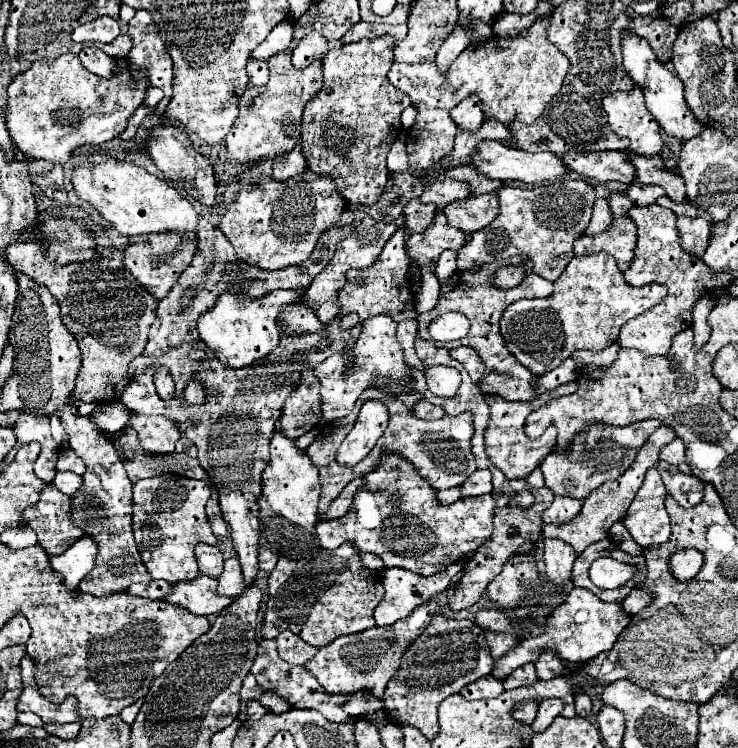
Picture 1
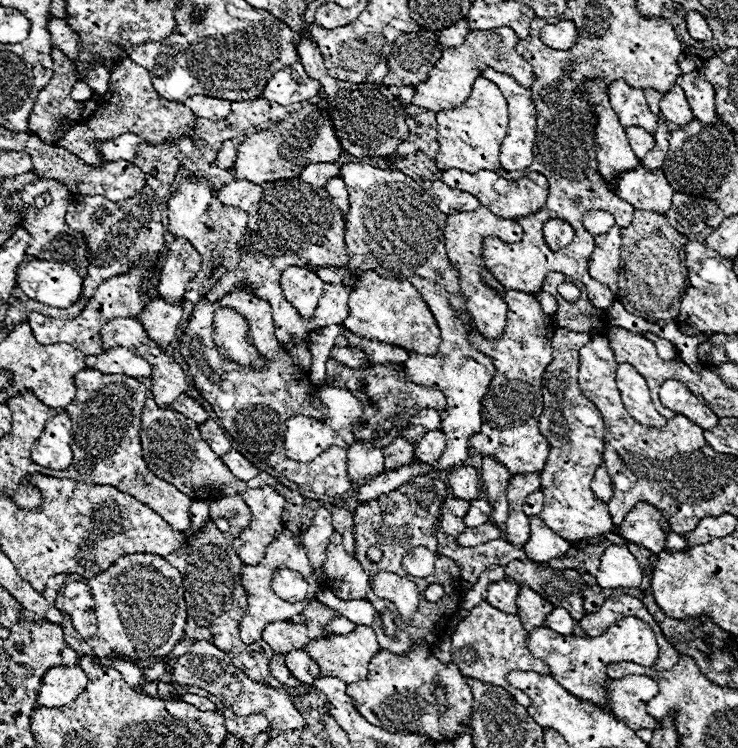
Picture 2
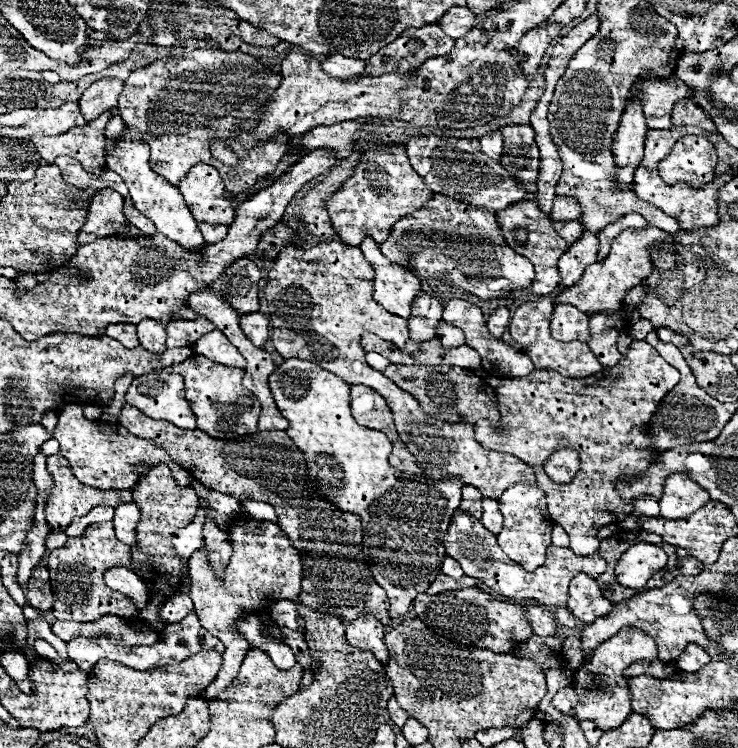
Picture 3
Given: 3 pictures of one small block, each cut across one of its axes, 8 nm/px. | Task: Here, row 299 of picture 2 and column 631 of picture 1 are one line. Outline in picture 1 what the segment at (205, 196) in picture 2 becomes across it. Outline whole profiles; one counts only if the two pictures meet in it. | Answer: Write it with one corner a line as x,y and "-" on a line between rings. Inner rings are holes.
634,182
626,188
624,194
634,202
634,206
648,206
648,204
654,204
658,196
664,196
664,190
660,186
644,186

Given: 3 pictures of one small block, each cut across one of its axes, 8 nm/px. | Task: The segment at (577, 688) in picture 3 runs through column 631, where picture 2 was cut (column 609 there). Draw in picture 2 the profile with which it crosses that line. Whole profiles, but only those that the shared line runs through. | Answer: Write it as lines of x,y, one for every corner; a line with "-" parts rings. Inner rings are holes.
628,616
628,618
614,622
606,630
606,634
602,634
598,638
588,638
588,636
582,638
582,636
574,636
574,634
564,636
564,634
558,634
554,630
542,626
542,628
536,628
534,632
530,632
528,648
536,658
544,660
550,666
550,676
554,680
558,680
558,684
562,684
562,688
566,688
568,692
574,692
574,696
578,696
582,700
590,700
590,704
598,704
598,708
606,708
608,712
610,712
610,708
608,708
610,698
608,698
608,690
606,690
606,680
608,680
606,666
614,664
614,662
636,662
640,666
652,668
658,662
658,644
656,644
654,632
650,630
650,626
644,620
634,618
634,616

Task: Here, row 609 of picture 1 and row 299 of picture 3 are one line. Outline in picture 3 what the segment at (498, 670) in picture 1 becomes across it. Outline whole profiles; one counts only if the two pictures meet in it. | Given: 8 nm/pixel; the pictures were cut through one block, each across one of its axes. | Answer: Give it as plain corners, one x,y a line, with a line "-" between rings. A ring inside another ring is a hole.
648,226
644,232
624,230
622,234
618,234
614,238
608,258
586,268
582,280
578,280
578,284
574,284
574,288
566,288
566,292
560,292
558,298
554,300
554,304
574,304
578,310
582,310
586,314
614,312
614,308
618,308
622,304
622,296
626,296
626,292
630,288
634,288
636,284
640,284
642,280
646,280
650,276
650,272
654,270
654,262
652,262
650,254
660,244
674,244
674,236
660,228
654,228
654,226

